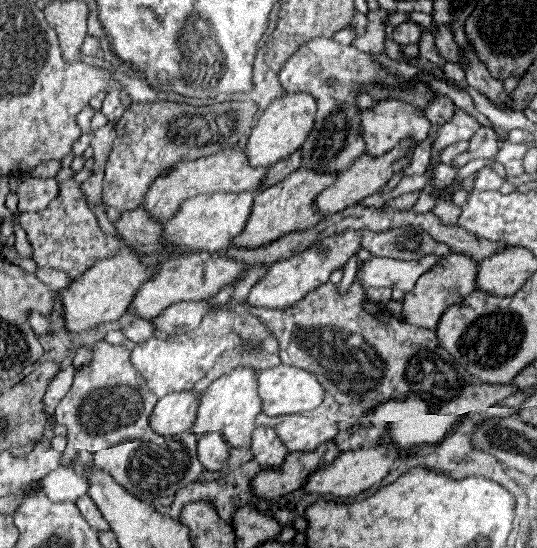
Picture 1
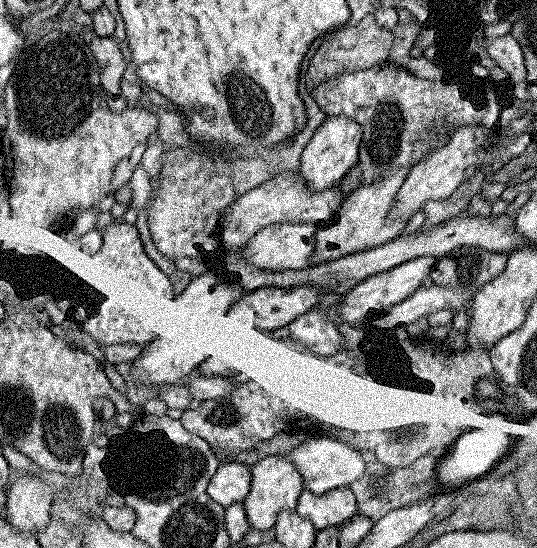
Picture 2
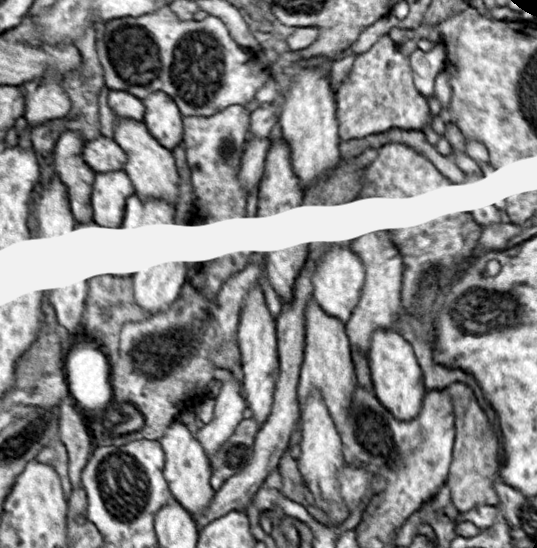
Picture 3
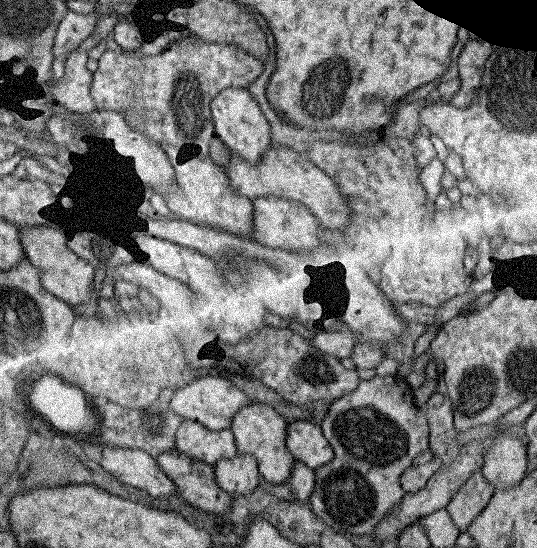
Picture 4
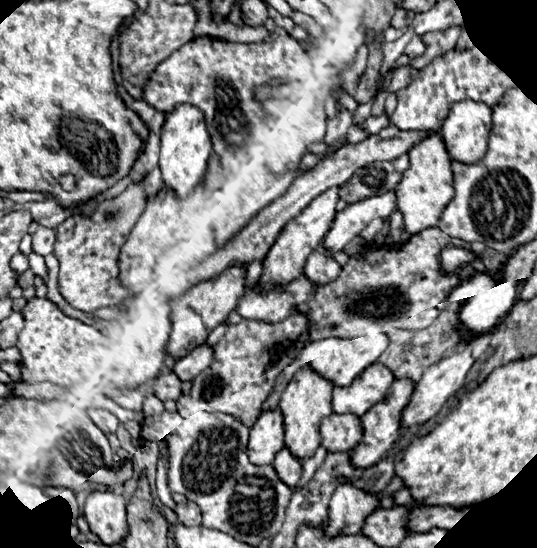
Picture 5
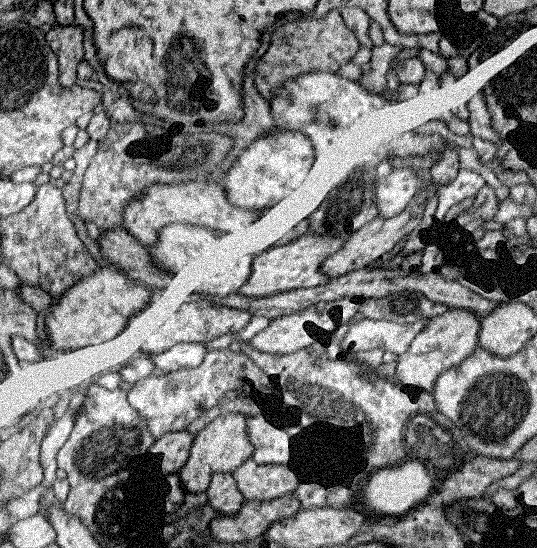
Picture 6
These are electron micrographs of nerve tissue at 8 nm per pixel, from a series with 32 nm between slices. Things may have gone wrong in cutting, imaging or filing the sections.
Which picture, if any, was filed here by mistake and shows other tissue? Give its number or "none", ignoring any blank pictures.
none

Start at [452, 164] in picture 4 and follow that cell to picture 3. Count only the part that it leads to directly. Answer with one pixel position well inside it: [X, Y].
[476, 151]

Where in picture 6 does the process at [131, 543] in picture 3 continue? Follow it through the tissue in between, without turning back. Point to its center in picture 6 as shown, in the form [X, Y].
[496, 405]

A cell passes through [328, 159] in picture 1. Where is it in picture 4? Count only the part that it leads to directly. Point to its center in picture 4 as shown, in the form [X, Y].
[166, 98]

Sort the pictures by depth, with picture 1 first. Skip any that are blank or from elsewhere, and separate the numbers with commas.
1, 6, 3, 5, 2, 4

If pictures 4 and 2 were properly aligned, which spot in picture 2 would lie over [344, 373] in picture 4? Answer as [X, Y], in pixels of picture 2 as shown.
[196, 414]

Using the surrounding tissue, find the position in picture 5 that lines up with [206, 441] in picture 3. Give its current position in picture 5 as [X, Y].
[391, 203]

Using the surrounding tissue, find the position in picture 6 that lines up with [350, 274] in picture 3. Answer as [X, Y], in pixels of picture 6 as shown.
[185, 240]

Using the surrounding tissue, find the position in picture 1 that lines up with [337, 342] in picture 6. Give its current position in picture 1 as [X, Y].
[345, 282]

